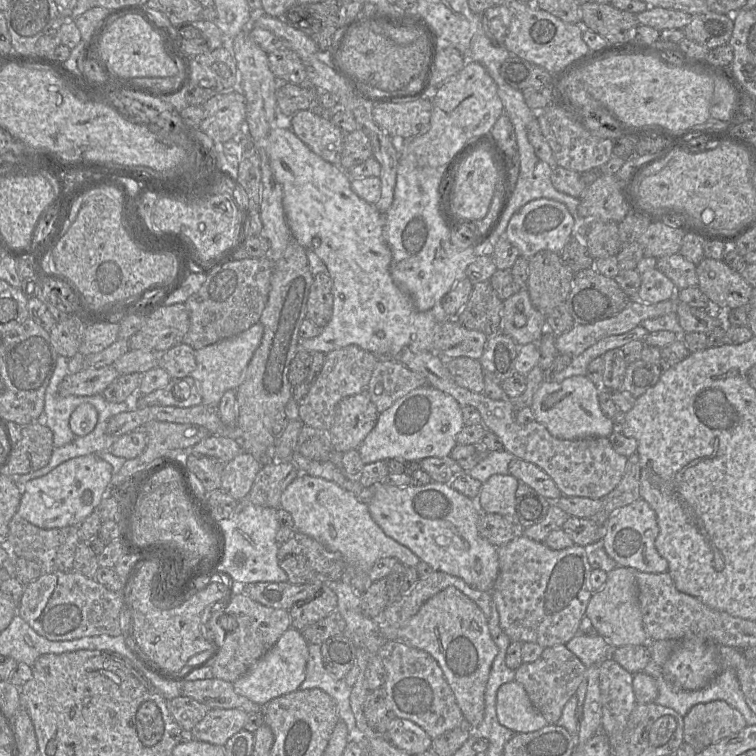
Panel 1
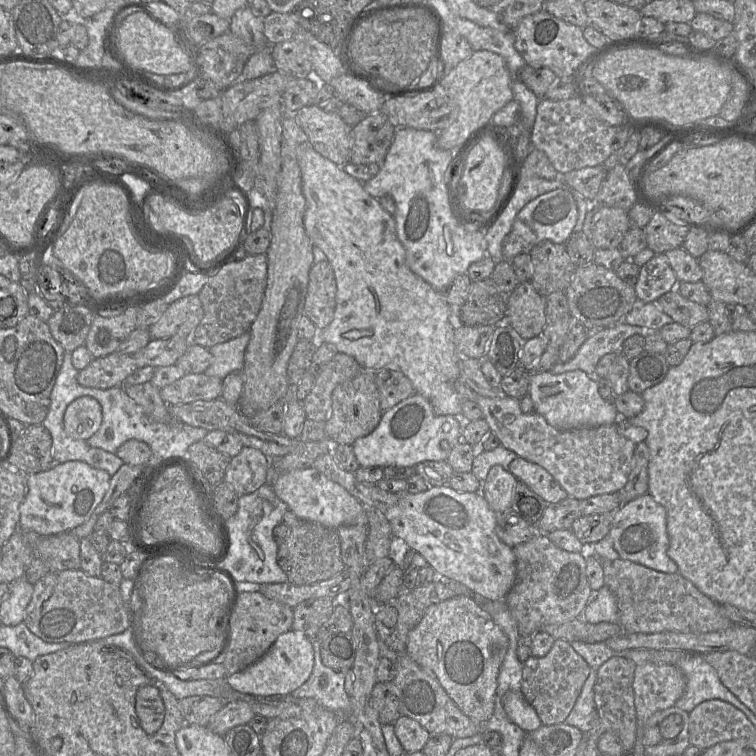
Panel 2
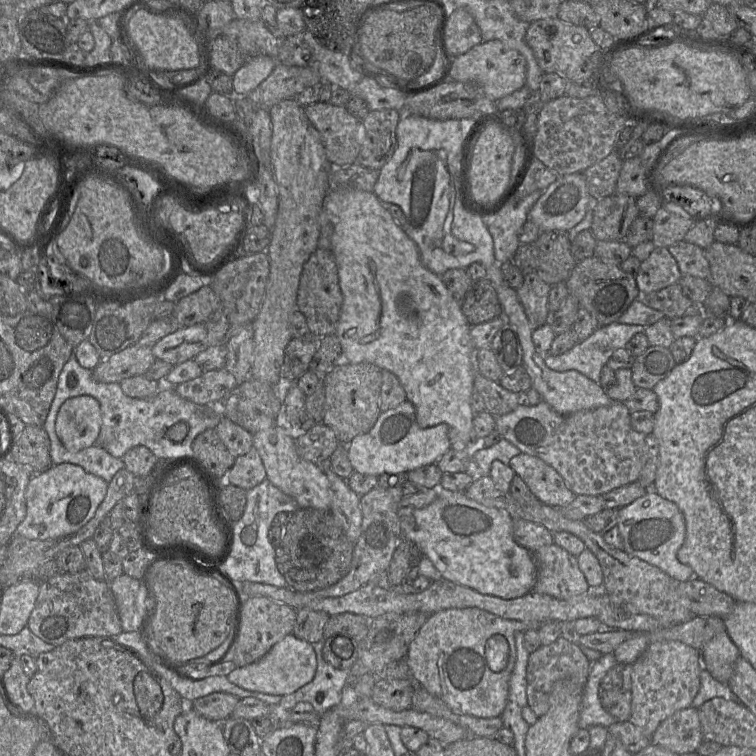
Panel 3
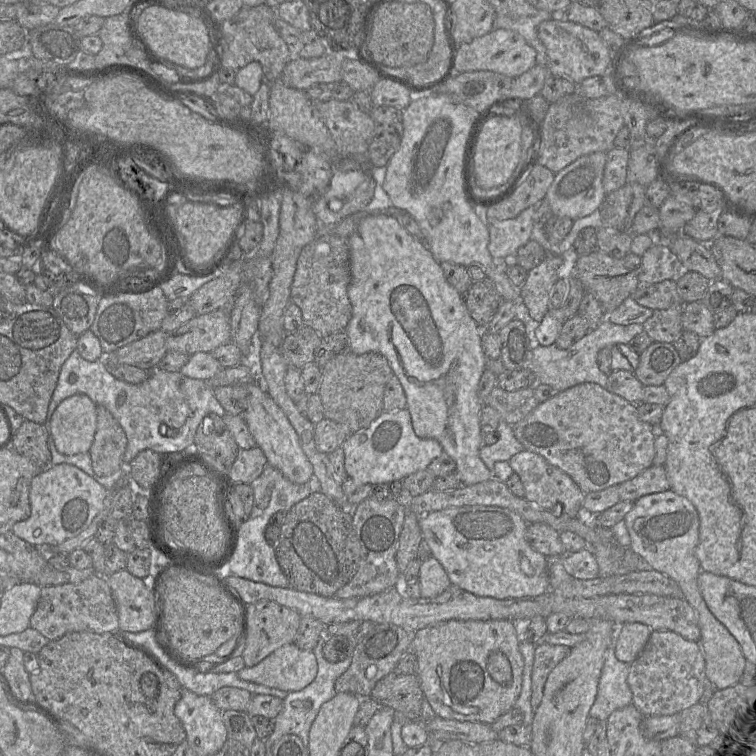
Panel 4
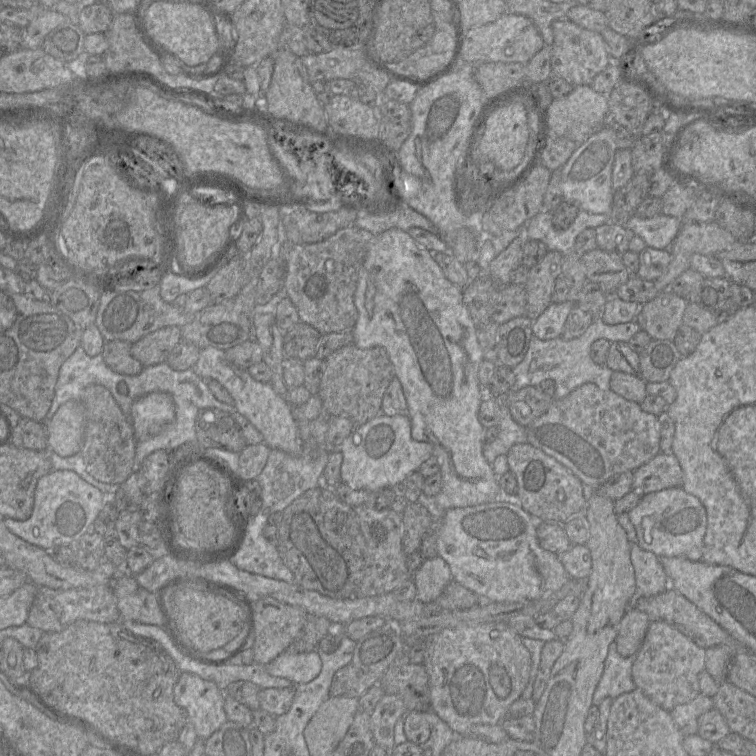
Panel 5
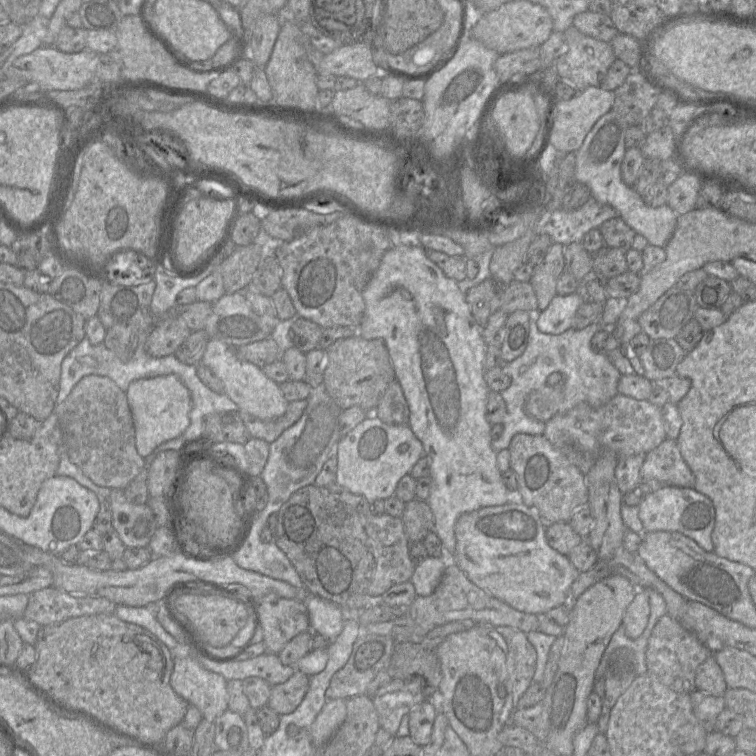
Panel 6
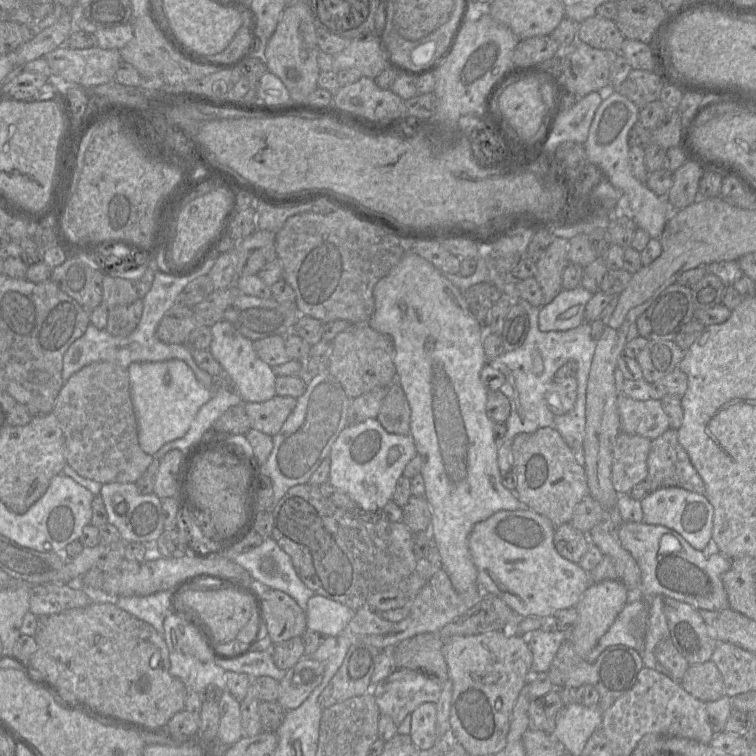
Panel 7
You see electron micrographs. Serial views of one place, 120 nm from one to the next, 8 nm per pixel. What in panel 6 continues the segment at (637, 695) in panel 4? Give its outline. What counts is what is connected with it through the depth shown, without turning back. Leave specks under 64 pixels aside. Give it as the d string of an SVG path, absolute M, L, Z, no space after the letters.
M663 615L655 624L646 648L647 673L671 690L691 694L696 689L697 667L710 656L709 649L698 638L687 631L677 620Z

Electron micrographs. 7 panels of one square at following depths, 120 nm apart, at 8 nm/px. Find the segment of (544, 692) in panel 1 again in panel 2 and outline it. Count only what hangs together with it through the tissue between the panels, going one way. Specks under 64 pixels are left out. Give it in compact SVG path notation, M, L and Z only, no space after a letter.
M556 639L545 656L530 656L523 662L521 692L535 709L542 725L565 722L590 671L588 663L574 650L570 642L564 639Z

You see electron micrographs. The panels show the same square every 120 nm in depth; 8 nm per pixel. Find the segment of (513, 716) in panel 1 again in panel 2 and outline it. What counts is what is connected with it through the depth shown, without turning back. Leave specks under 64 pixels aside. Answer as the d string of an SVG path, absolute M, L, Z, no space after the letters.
M521 691L506 692L502 697L502 704L508 718L526 733L542 725L535 709L526 701Z

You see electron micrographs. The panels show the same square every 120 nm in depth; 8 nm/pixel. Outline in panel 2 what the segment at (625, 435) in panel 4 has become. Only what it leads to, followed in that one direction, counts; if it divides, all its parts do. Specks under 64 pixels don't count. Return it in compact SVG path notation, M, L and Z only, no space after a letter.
M461 375L456 382L456 390L464 400L474 401L480 406L482 418L500 440L500 445L547 470L569 497L583 500L618 492L626 485L633 466L636 444L621 436L616 424L560 431L537 412L522 412L519 399L509 396L489 398L474 392L461 381Z

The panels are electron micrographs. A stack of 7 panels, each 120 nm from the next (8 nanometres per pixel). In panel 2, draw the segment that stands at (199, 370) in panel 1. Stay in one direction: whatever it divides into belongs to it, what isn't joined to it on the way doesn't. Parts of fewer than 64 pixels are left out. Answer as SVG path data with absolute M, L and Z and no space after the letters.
M246 332L239 337L208 348L212 356L211 364L204 373L223 380L228 374L241 371L249 340L250 332Z

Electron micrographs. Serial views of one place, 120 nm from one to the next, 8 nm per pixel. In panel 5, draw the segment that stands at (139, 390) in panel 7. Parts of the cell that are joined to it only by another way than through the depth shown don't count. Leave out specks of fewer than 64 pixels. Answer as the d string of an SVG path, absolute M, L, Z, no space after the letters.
M150 392L136 399L130 410L134 436L145 441L158 433L175 418L175 403L167 392Z

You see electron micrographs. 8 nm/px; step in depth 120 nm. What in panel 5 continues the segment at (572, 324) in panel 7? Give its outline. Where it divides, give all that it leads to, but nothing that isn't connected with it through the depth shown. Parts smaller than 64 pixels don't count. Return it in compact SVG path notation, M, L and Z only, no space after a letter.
M571 301L551 303L548 308L533 321L533 335L541 340L561 337L568 315L575 306L577 306L576 303Z

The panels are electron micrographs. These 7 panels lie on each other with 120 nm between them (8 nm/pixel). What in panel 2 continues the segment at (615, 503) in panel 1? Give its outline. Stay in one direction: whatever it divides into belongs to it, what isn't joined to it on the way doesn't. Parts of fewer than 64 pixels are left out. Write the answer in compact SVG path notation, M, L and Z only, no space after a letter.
M645 441L635 446L633 466L626 485L618 491L622 505L648 493L650 452Z

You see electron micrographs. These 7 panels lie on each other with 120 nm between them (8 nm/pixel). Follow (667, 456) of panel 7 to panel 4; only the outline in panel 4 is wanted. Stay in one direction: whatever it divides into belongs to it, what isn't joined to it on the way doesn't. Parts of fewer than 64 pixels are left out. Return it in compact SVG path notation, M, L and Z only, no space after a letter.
M652 465L639 475L619 485L620 501L634 503L642 496L666 490L670 490L670 483L664 465Z

